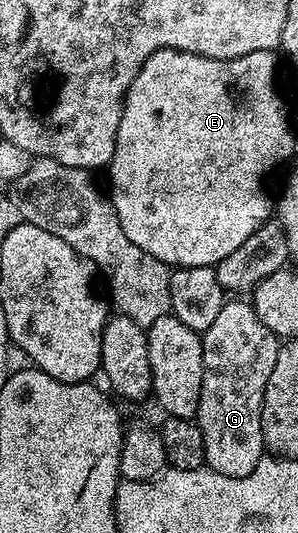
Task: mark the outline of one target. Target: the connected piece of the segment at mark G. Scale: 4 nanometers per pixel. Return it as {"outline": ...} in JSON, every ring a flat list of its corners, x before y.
{"outline":[[246,300,223,301,212,328,202,334,204,380,196,421,204,436,205,465,224,476,248,476,264,456,262,405,280,339,256,316]]}

